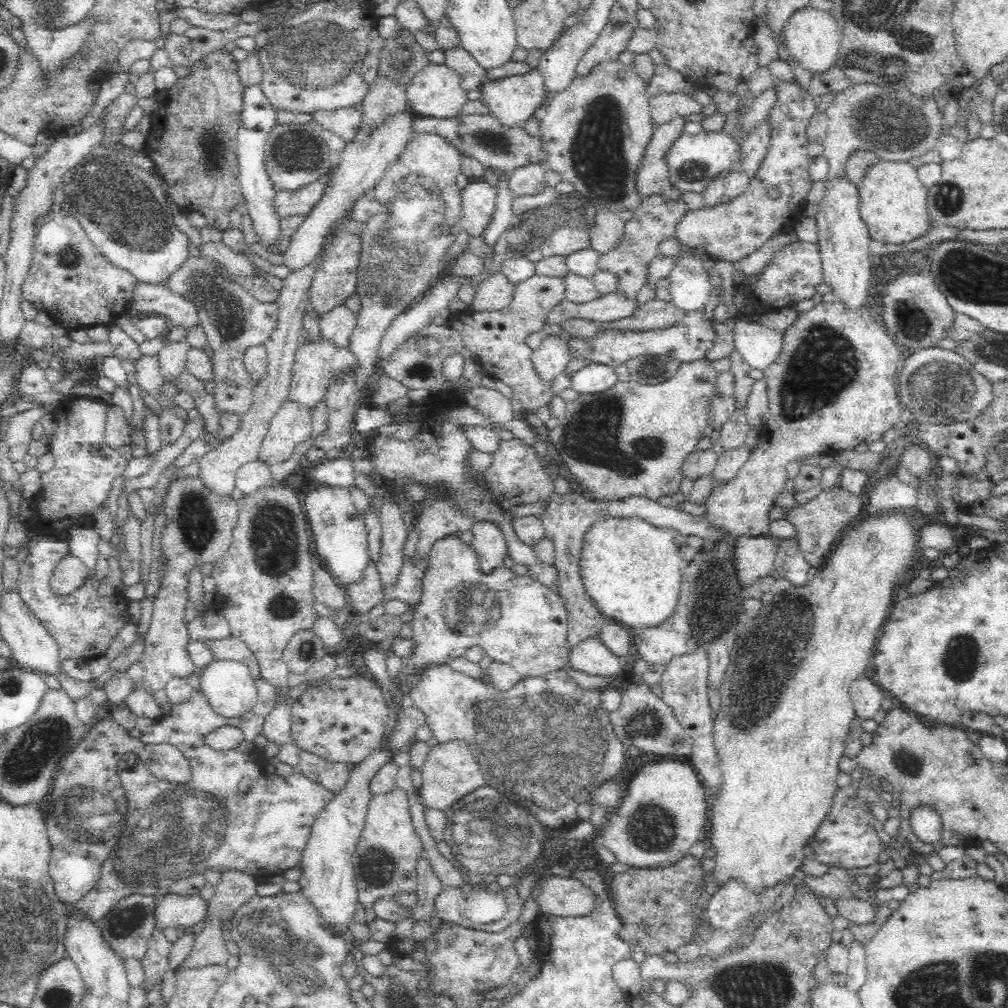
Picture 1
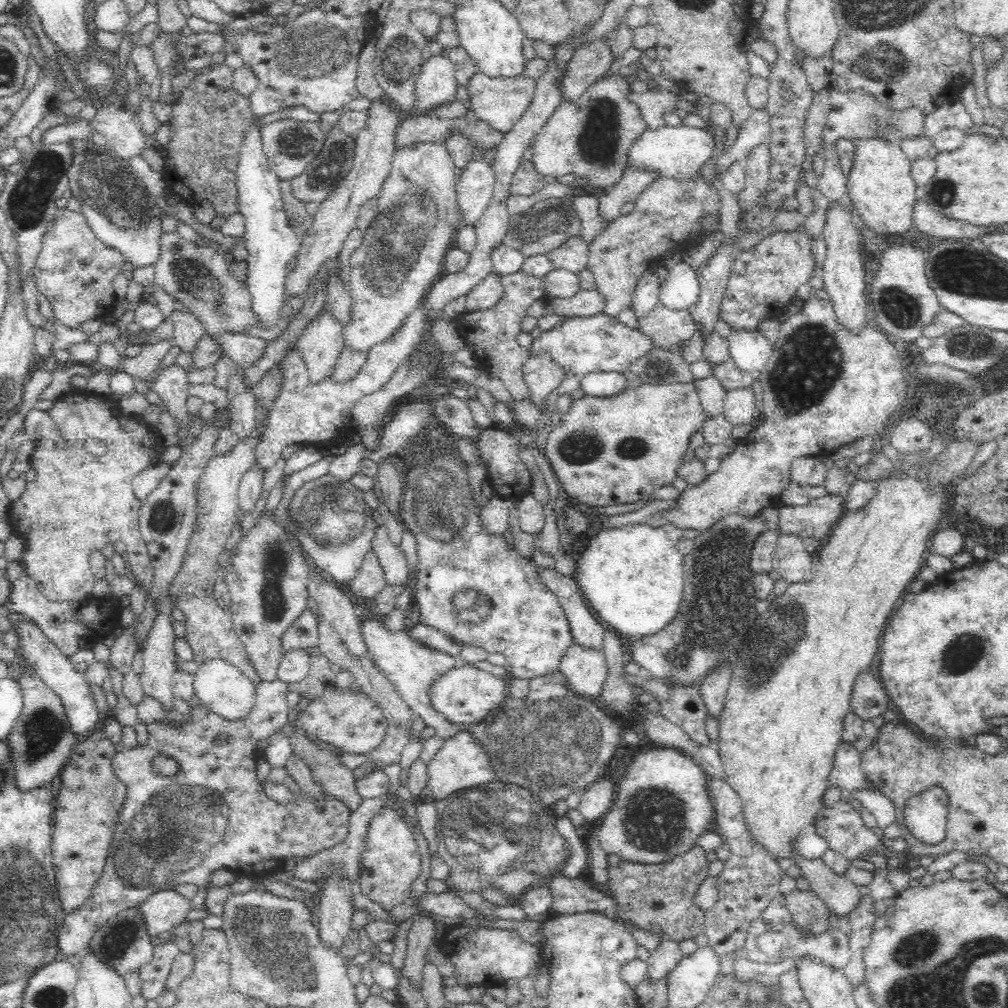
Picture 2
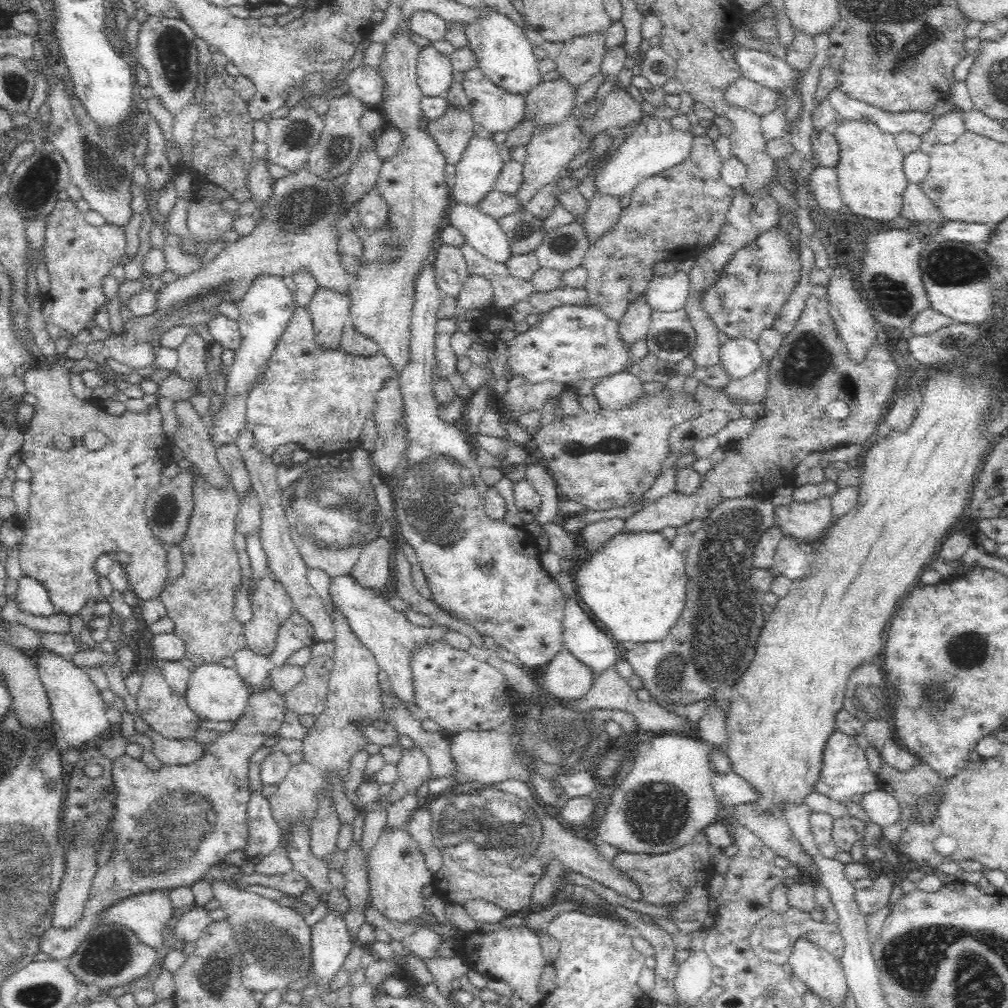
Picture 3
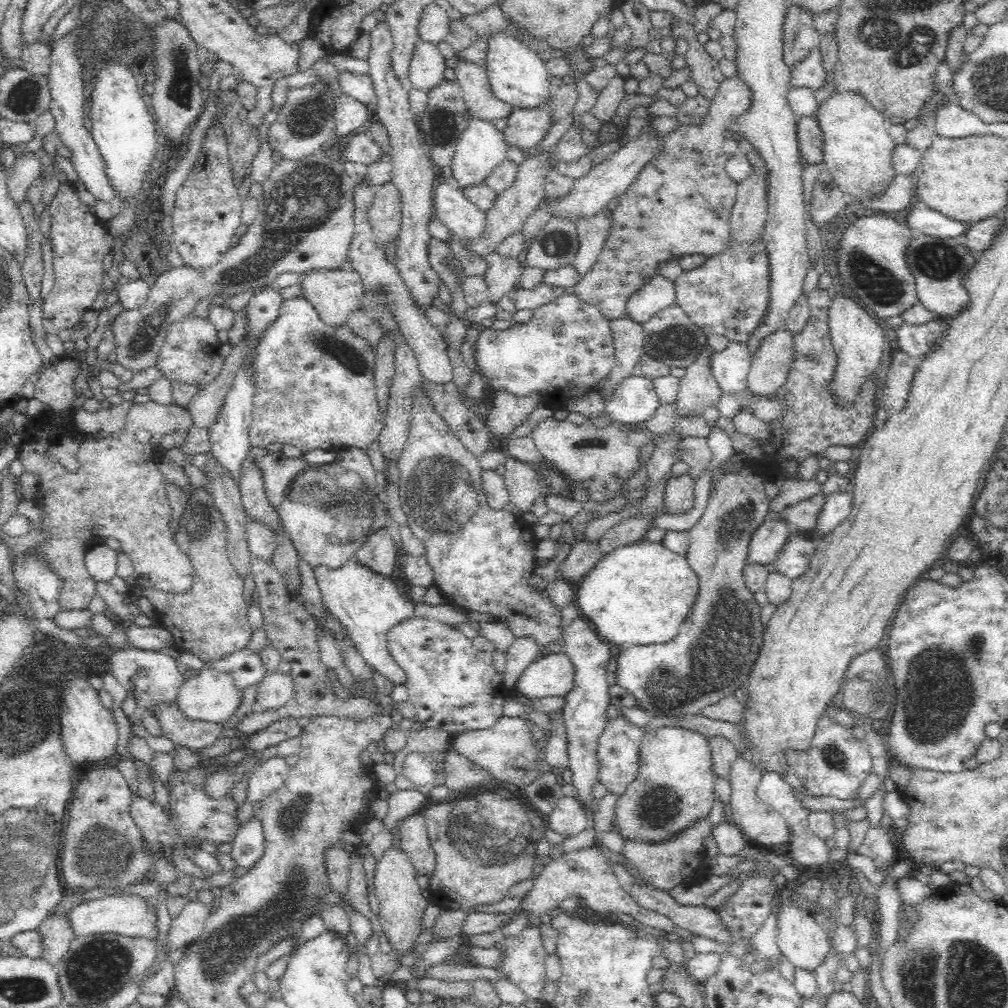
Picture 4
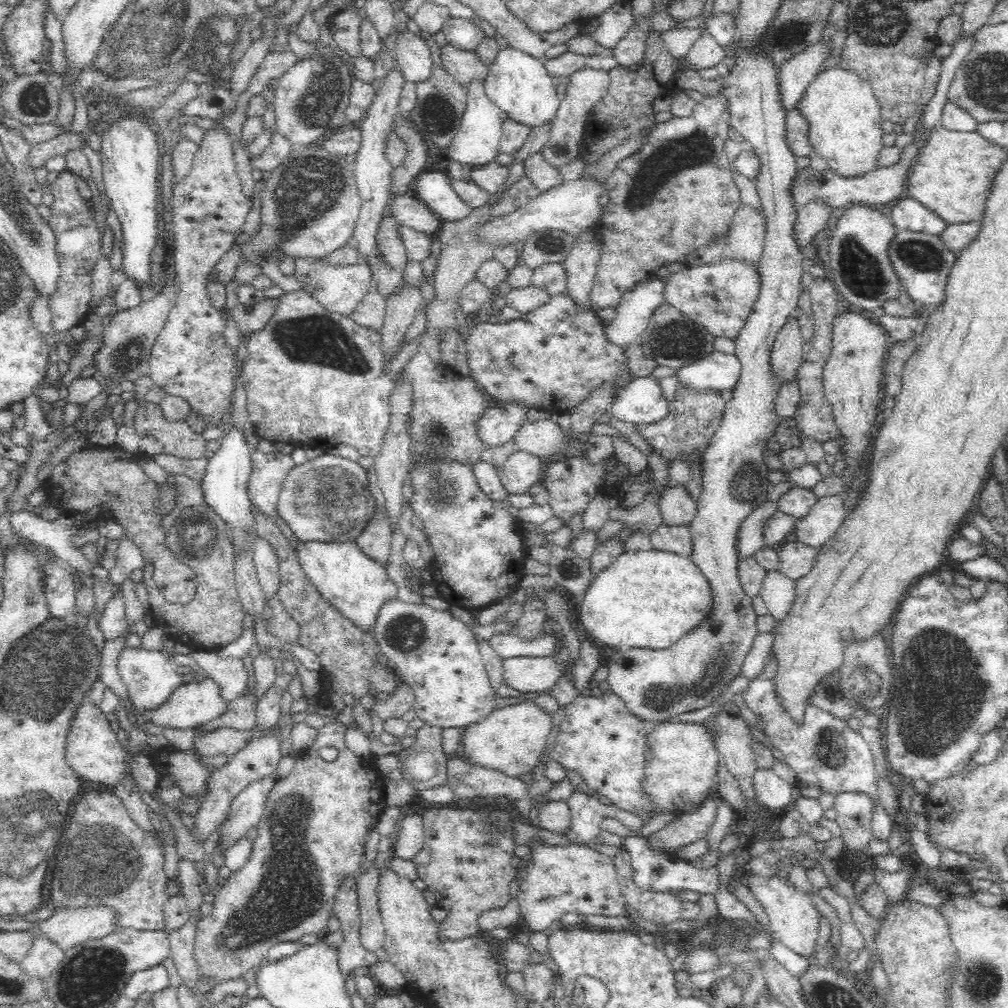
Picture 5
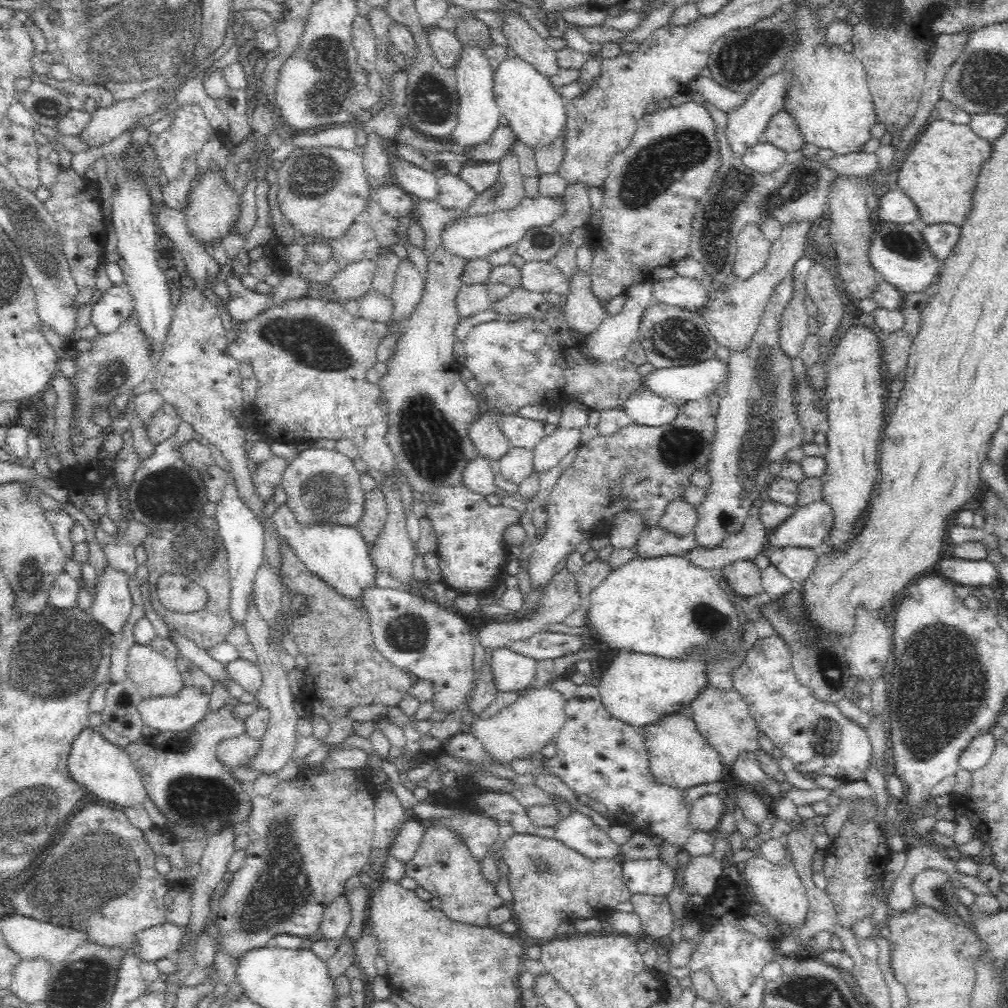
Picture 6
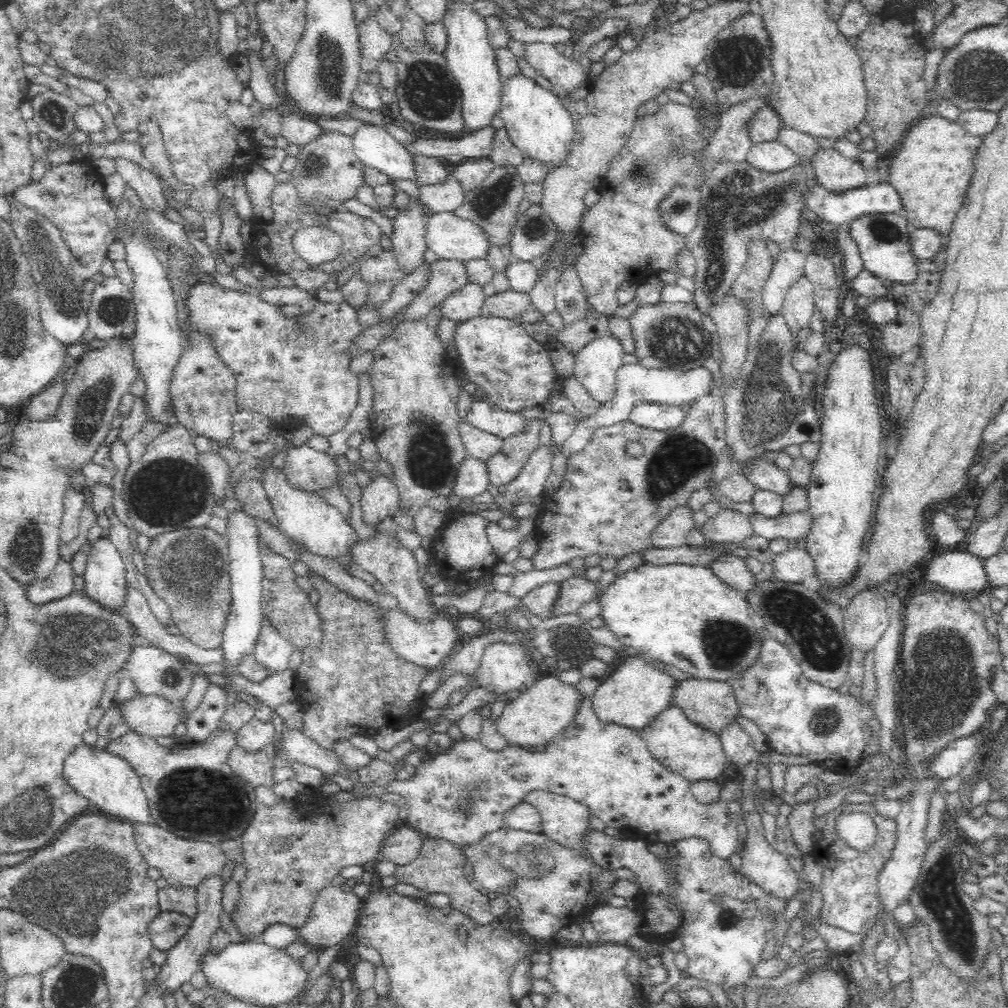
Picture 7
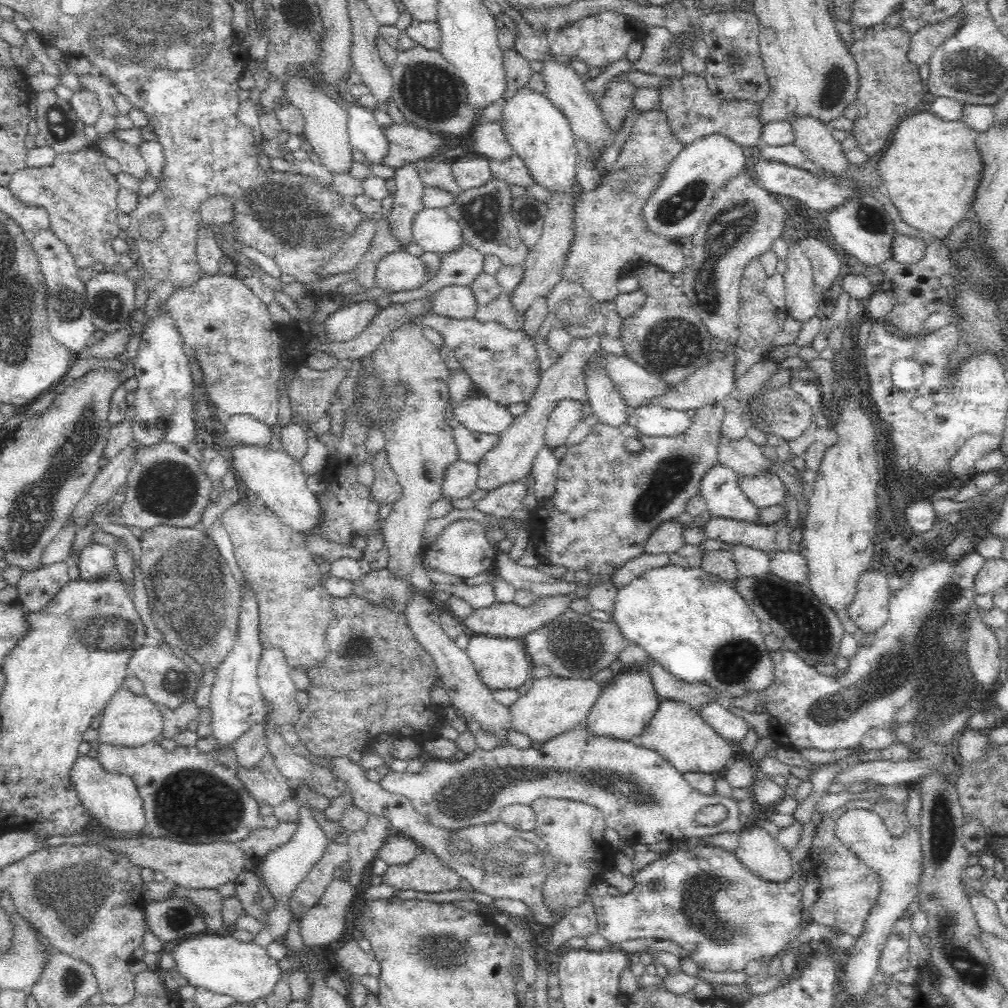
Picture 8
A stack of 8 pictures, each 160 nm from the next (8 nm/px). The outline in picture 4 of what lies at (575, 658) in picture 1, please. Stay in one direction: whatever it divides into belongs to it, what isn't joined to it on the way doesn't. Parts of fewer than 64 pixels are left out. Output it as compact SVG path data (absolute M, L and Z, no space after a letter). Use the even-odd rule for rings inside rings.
M546 652L532 662L520 676L514 693L530 700L566 697L574 689L576 669L564 652Z

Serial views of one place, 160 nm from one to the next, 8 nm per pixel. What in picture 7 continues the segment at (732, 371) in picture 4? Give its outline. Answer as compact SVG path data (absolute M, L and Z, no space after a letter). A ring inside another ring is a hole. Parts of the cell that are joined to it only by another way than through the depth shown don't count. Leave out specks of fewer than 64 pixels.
M622 364L617 370L615 384L616 392L614 398L610 399L610 402L601 405L595 414L579 422L580 424L576 426L574 433L567 440L564 440L561 445L564 461L570 460L574 454L581 452L585 448L594 430L629 420L632 407L636 406L638 402L672 404L686 408L697 398L711 393L713 376L712 372L708 368L704 368L703 365L688 370L660 370L646 368L640 364Z

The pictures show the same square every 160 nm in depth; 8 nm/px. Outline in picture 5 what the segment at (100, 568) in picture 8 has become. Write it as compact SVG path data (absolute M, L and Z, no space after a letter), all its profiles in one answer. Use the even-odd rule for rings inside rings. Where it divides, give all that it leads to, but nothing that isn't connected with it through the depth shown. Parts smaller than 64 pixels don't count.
M117 588L99 618L99 628L106 640L114 640L124 634L135 633L134 629L130 629L130 623L126 620L122 593Z

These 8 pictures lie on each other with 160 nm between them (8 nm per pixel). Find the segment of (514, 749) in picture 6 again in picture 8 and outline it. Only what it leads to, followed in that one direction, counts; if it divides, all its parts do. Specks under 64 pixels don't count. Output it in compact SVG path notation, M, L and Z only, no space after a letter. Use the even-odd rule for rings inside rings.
M554 674L536 678L530 683L532 686L528 692L508 707L510 724L516 732L526 734L531 742L540 742L540 744L586 720L591 706L600 696L603 687L603 684L593 679L556 677Z

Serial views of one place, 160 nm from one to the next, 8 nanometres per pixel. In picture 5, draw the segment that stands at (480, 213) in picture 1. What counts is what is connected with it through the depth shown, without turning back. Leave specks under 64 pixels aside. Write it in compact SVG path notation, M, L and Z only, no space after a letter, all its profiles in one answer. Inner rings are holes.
M473 83L470 87L466 87L466 110L462 114L460 130L454 136L446 157L452 166L462 168L465 171L486 166L486 164L490 164L490 162L496 160L498 154L501 153L501 124L503 123L500 119L501 110L487 97L483 86L478 85L478 83Z

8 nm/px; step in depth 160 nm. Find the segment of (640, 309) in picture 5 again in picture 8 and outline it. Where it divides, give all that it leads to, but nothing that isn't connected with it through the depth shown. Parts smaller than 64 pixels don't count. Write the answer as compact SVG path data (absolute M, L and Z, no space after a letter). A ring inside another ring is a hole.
M599 348L595 350L588 359L587 365L583 368L582 374L586 385L587 403L592 406L594 415L599 418L601 423L610 424L611 426L618 426L627 422L628 411L624 407L624 401L620 393L614 387L614 381L610 378L610 373L606 369L606 350Z

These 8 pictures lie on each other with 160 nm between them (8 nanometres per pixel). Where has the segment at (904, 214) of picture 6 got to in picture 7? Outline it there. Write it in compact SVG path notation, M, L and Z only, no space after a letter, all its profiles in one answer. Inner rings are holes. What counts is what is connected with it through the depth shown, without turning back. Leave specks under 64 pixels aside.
M879 182L875 185L866 184L864 188L856 188L856 190L850 190L846 194L830 194L819 184L816 184L814 190L810 194L806 194L806 199L808 199L809 210L815 212L822 221L831 222L832 224L854 221L862 215L875 213L904 215L905 211L904 203L900 199L900 193L889 182Z

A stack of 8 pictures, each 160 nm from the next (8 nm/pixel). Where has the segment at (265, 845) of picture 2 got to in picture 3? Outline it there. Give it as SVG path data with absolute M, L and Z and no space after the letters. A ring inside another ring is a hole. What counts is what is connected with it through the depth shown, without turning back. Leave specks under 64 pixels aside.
M268 688L268 690L261 690L258 693L252 694L245 706L245 711L242 716L239 716L235 721L233 721L233 727L230 730L218 733L216 740L212 740L210 744L202 744L201 755L189 763L178 763L173 765L167 765L162 763L162 766L158 770L150 770L146 766L146 762L142 762L142 759L131 758L128 754L124 753L122 756L115 758L113 761L113 777L114 783L117 786L116 794L116 814L111 822L111 845L109 846L108 858L104 863L100 864L98 872L94 875L92 886L90 886L90 892L88 900L86 900L85 910L82 914L82 918L78 920L78 923L72 928L56 928L51 927L48 932L46 932L46 938L40 940L39 946L41 946L41 952L46 954L50 959L57 961L66 961L70 959L82 945L82 942L90 935L90 932L96 928L96 926L101 925L103 922L103 917L110 913L111 909L114 909L119 903L126 901L127 899L132 899L133 897L138 897L140 894L149 893L150 891L160 891L160 890L172 890L178 887L192 887L196 882L200 880L204 881L204 878L208 878L208 874L211 874L210 868L216 866L216 864L221 863L225 860L228 854L236 852L236 850L242 850L245 852L248 850L248 838L250 838L250 833L248 833L248 817L247 810L249 800L251 798L252 788L250 788L250 772L248 771L248 760L256 750L264 746L263 742L267 738L276 737L278 735L278 730L282 728L284 724L284 716L286 716L286 698L285 694L281 694L278 690L274 688Z

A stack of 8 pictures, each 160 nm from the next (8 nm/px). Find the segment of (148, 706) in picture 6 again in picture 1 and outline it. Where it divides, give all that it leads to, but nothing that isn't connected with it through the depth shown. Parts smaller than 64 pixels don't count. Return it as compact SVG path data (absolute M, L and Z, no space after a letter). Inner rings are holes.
M214 661L200 670L199 679L201 693L206 696L213 711L224 718L236 719L252 710L258 699L255 679L250 669L238 661Z

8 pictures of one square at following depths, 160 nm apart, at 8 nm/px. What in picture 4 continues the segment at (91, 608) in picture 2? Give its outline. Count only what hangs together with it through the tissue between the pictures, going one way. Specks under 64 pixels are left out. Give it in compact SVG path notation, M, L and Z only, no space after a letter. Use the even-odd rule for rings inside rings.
M27 550L22 554L20 559L13 560L13 575L15 576L17 588L23 594L23 599L27 602L29 608L31 608L33 615L36 618L51 619L54 614L60 611L57 598L61 582L59 582L59 578L51 570L46 568L45 563L36 561L32 557L32 554L34 554L32 550Z

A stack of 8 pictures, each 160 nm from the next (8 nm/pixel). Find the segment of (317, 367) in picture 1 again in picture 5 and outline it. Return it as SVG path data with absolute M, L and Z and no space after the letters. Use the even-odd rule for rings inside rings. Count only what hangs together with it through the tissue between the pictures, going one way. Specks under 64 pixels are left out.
M314 259L293 260L296 280L301 282L301 290L308 292L320 306L334 314L349 317L356 310L357 304L371 290L371 274L368 265L361 261L351 265L332 264Z

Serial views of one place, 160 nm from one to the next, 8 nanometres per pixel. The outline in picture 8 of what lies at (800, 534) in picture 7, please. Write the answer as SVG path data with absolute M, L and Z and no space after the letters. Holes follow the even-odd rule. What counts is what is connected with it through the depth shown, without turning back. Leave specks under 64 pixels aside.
M717 464L702 480L701 494L711 516L731 518L751 525L766 526L756 508L740 489L738 478L731 469Z

